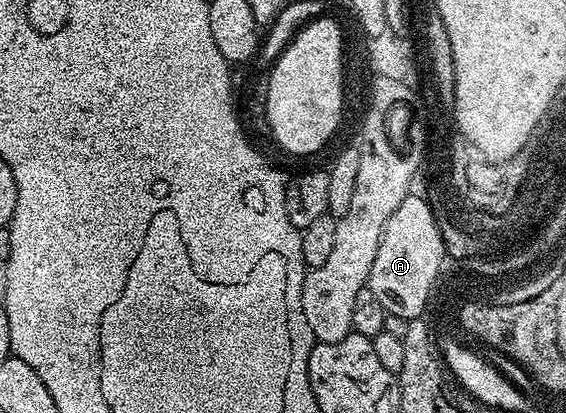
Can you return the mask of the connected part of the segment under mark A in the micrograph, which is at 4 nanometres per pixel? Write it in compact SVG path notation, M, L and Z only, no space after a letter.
M410 193L394 209L386 221L382 237L378 241L378 253L374 253L374 265L370 265L368 288L390 315L415 315L424 307L424 295L428 295L433 276L442 273L440 267L446 260L444 238L436 224L434 213L423 194Z

